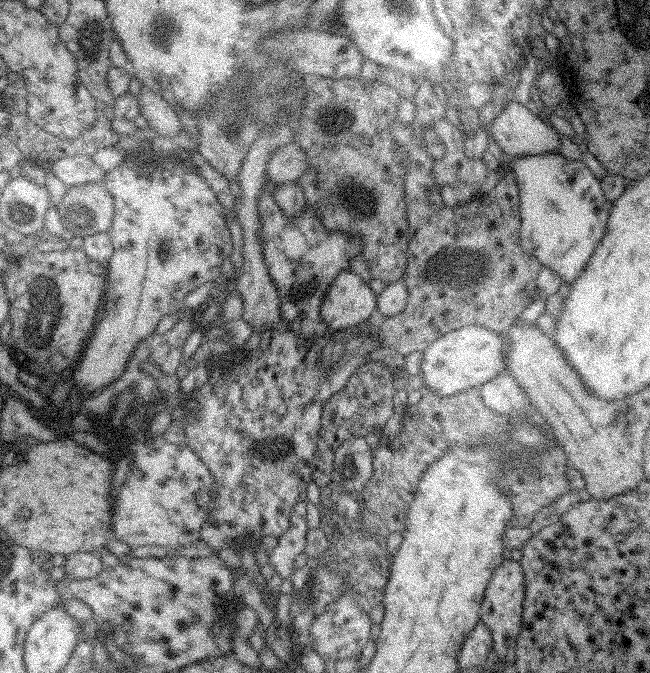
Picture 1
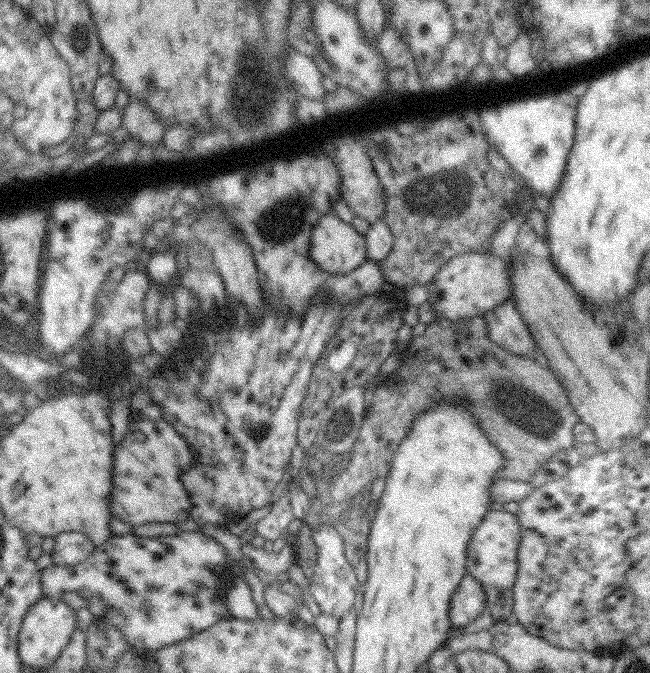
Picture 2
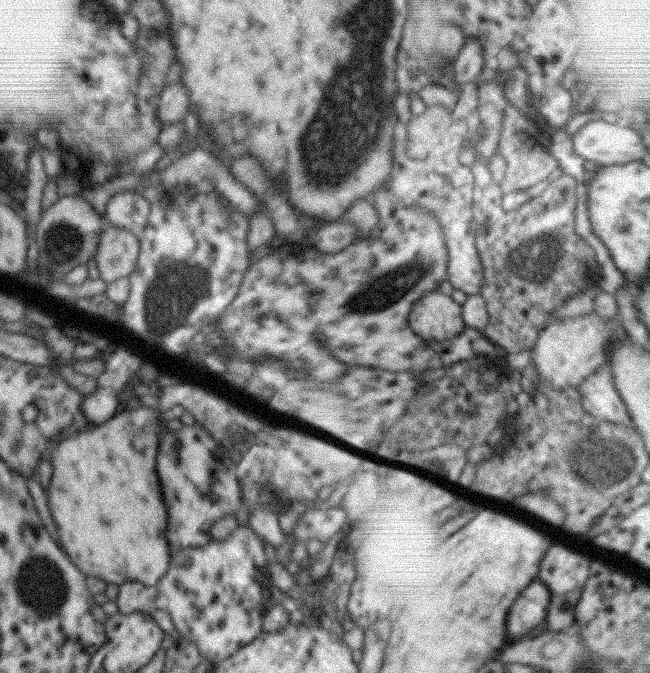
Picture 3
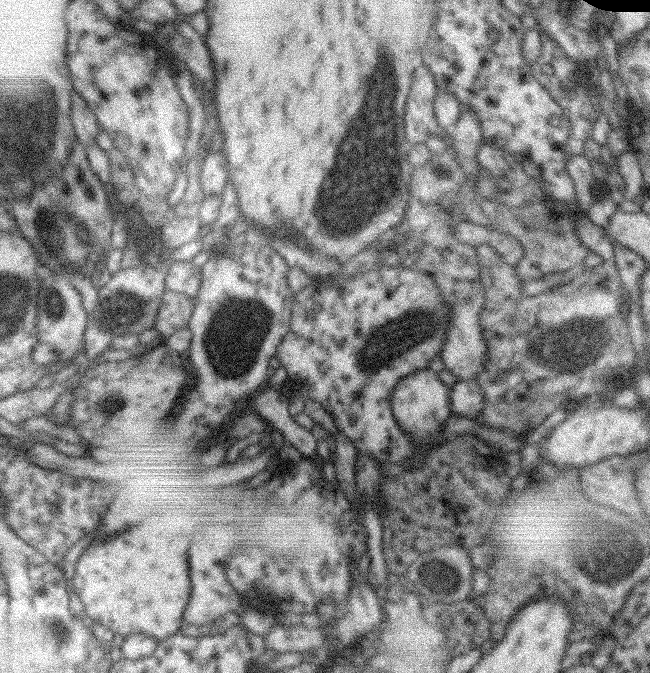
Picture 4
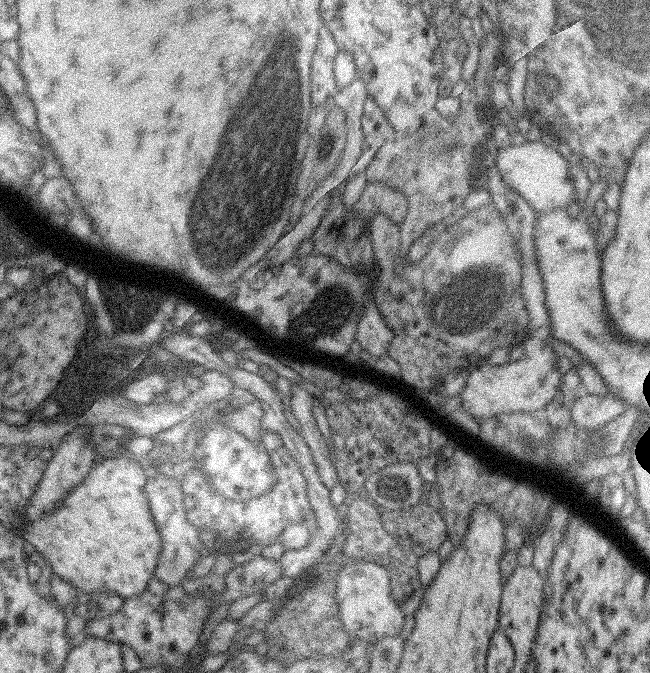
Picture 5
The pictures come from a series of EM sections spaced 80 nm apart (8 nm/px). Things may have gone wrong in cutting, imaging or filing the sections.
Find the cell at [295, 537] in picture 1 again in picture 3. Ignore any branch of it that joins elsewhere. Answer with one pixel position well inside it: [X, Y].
[321, 525]

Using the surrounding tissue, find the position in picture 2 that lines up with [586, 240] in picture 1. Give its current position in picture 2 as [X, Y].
[555, 145]

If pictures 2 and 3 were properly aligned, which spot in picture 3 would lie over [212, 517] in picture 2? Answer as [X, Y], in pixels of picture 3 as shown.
[265, 506]

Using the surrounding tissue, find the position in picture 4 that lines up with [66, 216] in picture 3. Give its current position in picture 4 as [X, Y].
[123, 286]

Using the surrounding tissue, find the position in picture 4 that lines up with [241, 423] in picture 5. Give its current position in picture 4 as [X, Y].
[288, 488]

